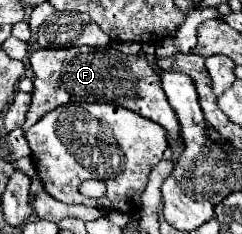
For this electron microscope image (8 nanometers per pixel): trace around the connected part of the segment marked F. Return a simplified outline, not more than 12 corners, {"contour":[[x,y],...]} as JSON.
{"contour":[[112,47],[38,49],[28,131],[64,103],[112,103],[180,137],[160,75]]}

